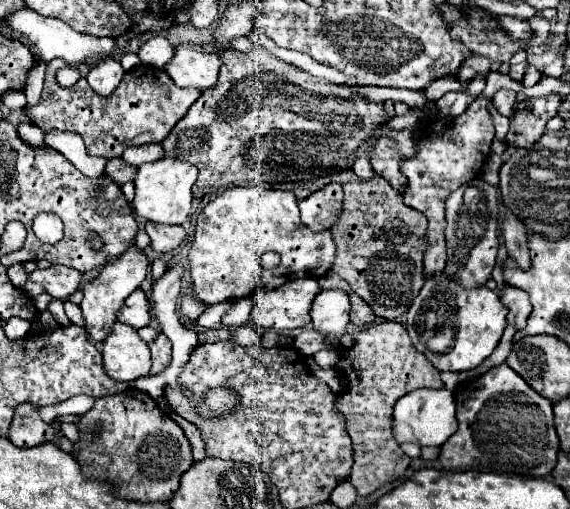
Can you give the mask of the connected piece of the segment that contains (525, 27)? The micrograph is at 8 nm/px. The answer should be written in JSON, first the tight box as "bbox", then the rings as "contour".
{"bbox":[499,16,531,40],"contour":[[[499,16],[499,26],[511,34],[513,40],[527,40],[531,36],[531,26],[527,20],[513,18],[513,16]]]}

